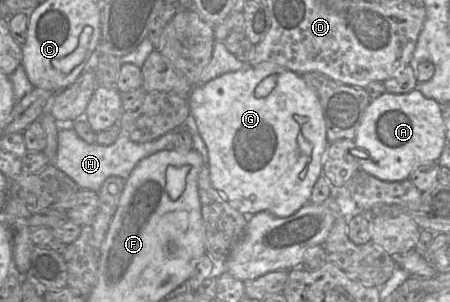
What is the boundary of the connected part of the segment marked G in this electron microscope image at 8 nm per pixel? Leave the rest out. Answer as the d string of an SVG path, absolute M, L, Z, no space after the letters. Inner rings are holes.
M262 62L256 66L248 66L248 68L243 68L235 72L225 73L206 83L194 85L188 95L188 100L190 114L194 118L199 134L208 149L210 182L234 209L247 218L259 212L269 212L277 217L288 217L306 204L311 203L310 197L313 187L318 178L323 175L323 160L329 142L326 137L326 122L319 97L316 91L305 82L302 75L273 62ZM270 75L276 75L277 77L275 88L268 96L257 98L255 94L256 87L264 78Z

